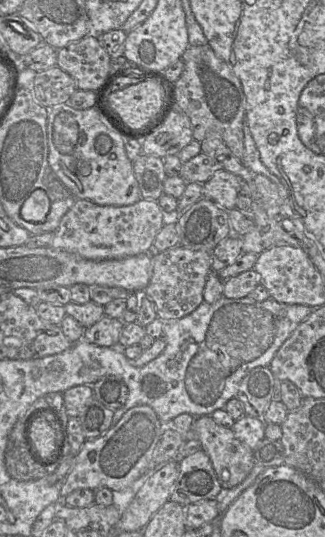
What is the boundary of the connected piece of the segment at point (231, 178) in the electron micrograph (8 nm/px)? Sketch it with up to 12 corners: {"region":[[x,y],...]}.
{"region":[[222,169],[204,183],[203,195],[236,208],[241,180]]}

